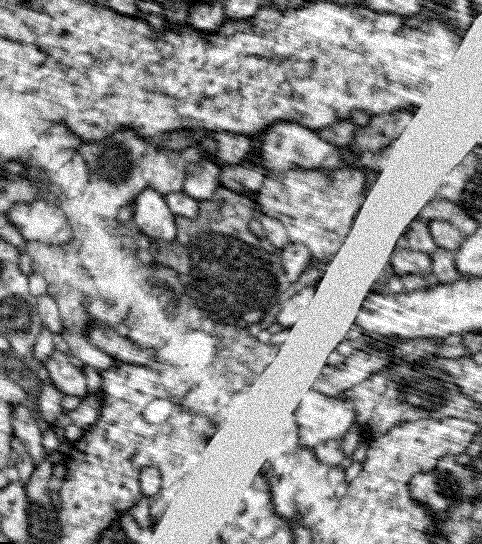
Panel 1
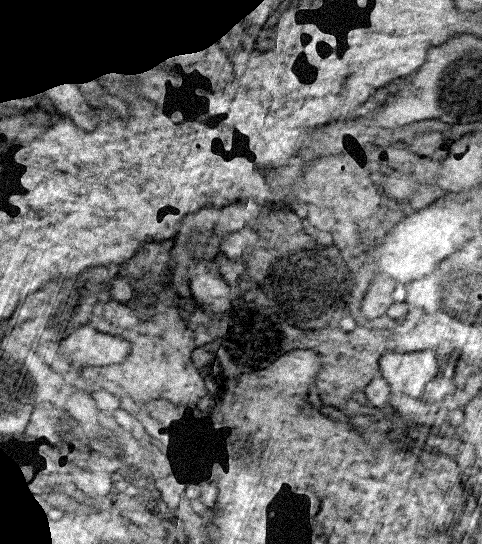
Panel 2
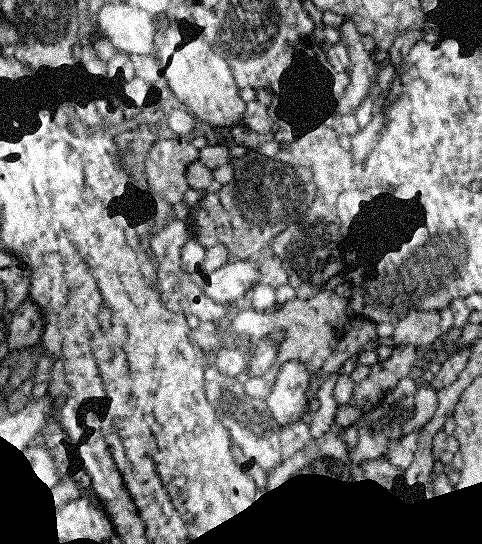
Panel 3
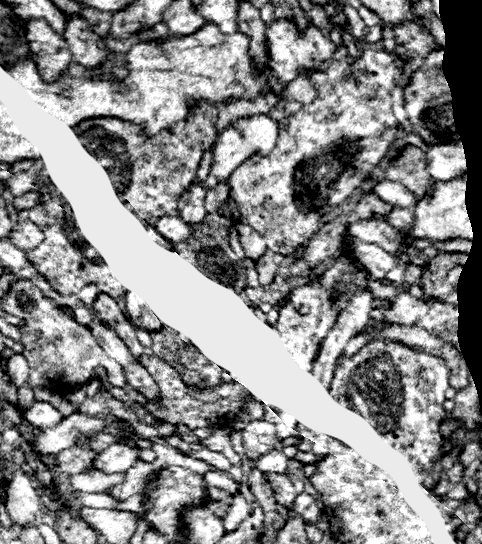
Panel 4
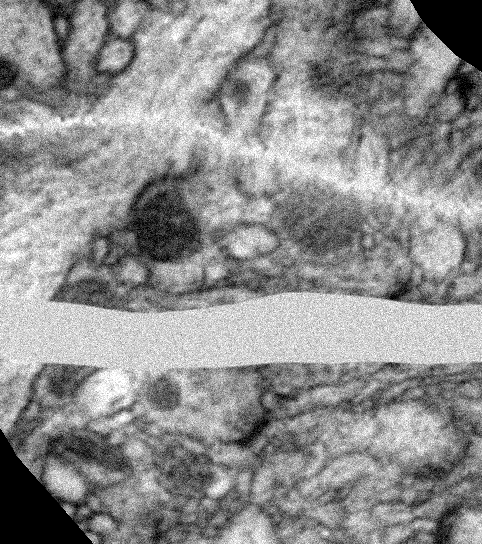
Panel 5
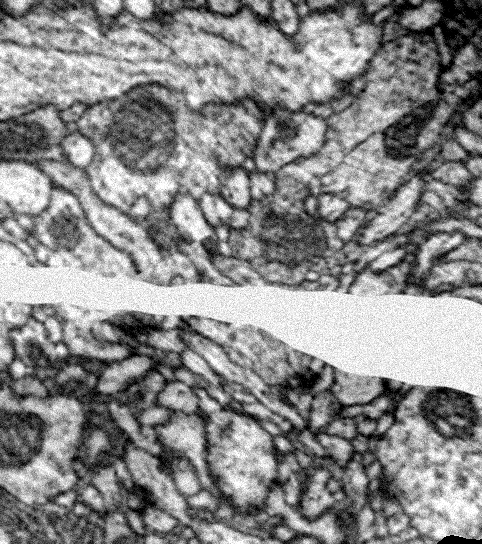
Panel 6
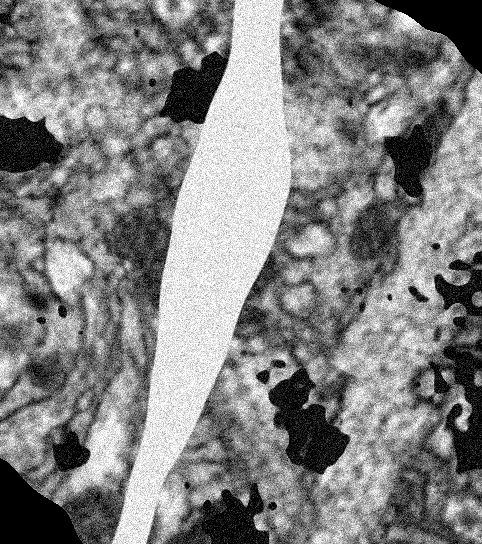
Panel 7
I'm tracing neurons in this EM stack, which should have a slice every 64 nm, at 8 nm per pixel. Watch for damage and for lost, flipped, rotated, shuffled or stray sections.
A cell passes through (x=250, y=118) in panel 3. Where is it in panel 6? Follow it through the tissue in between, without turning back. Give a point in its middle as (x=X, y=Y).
(x=392, y=216)

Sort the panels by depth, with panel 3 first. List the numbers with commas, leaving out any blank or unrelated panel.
3, 2, 1, 7, 5, 6, 4

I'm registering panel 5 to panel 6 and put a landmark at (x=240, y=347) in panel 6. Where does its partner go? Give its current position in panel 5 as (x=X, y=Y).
(x=336, y=370)

